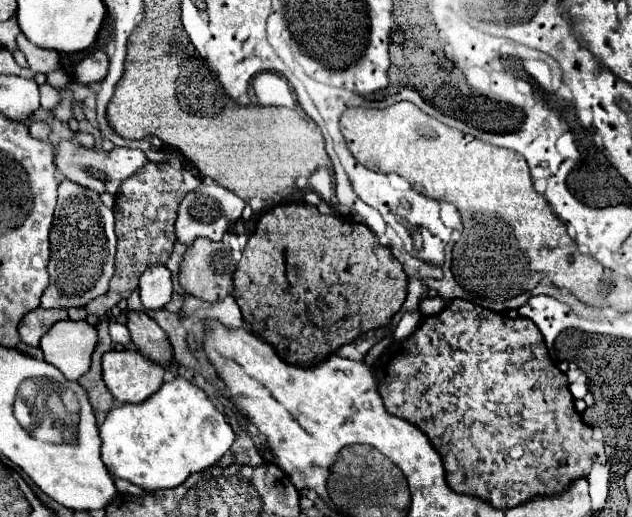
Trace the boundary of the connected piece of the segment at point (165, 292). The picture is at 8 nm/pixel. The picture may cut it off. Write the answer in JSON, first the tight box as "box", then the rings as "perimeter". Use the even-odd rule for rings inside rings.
{"box":[140,265,172,311],"perimeter":[[[164,265],[148,267],[140,277],[140,301],[146,311],[162,309],[172,297],[170,271]]]}

